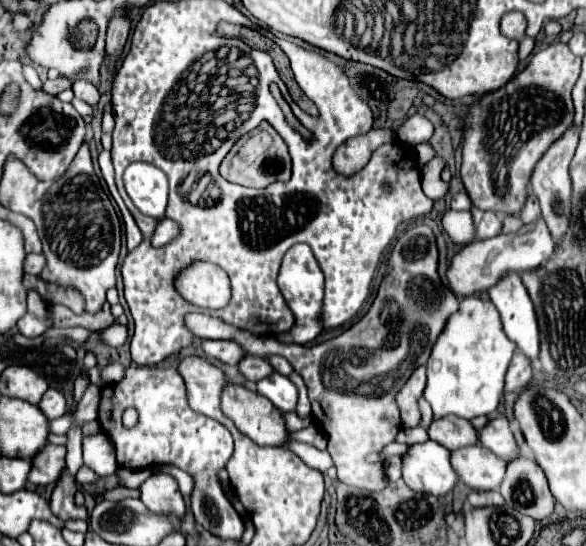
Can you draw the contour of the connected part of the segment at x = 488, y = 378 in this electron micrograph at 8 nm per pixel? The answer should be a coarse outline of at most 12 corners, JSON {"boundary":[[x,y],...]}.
{"boundary":[[462,298],[426,364],[434,416],[500,404],[516,344],[490,300]]}

